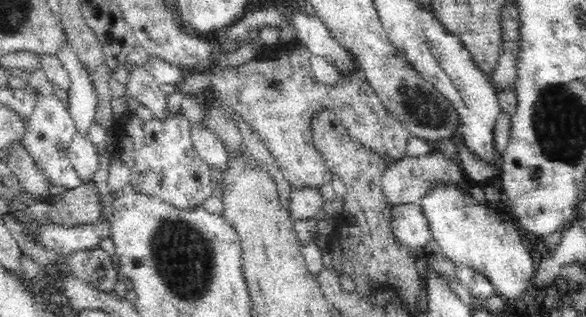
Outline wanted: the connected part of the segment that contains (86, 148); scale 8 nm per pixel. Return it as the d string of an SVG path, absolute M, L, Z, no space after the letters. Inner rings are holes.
M77 133L67 149L69 160L82 180L91 180L100 166L97 148L84 134Z

